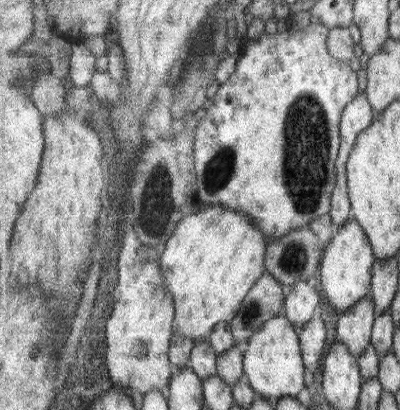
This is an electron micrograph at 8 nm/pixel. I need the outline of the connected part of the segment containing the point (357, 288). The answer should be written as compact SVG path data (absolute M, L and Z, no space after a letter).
M356 217L339 227L338 232L328 244L320 280L330 303L341 313L372 295L378 257L369 232Z

